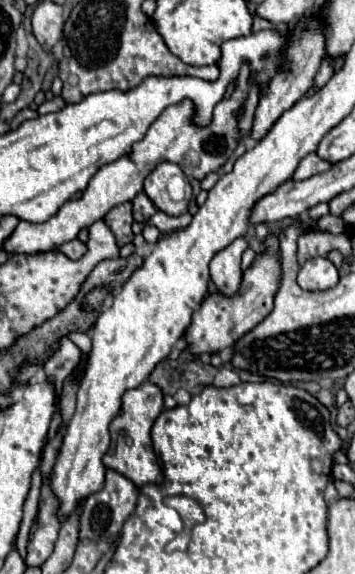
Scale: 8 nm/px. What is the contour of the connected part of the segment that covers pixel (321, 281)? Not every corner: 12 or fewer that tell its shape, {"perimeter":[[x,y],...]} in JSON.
{"perimeter":[[312,258],[298,272],[304,290],[336,286],[338,270],[328,258]]}

